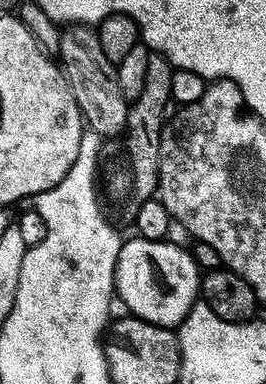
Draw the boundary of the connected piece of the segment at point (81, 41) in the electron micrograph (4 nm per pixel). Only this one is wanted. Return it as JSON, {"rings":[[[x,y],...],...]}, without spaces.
{"rings":[[[70,24],[61,31],[61,36],[57,53],[60,69],[82,110],[85,125],[104,138],[125,133],[128,101],[120,88],[117,65],[108,60],[108,56],[104,56],[104,48],[100,48],[97,29],[86,24]]]}

